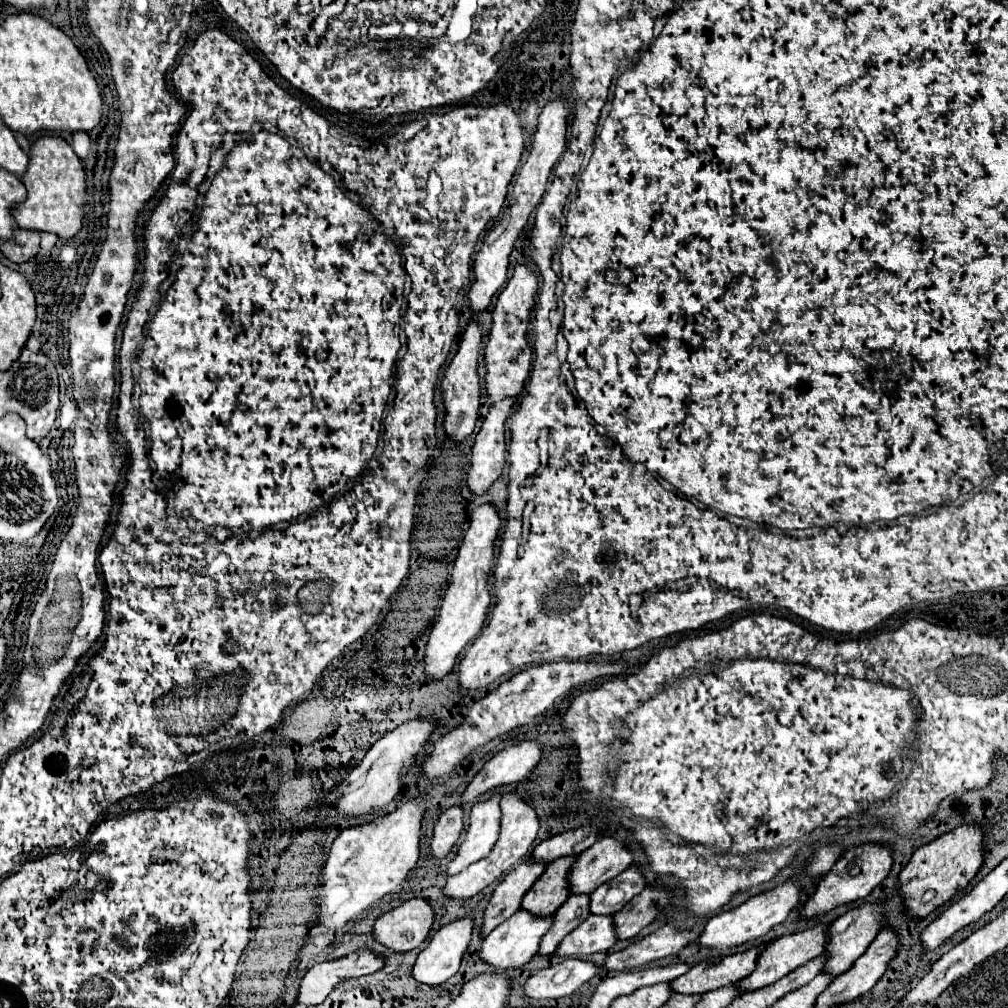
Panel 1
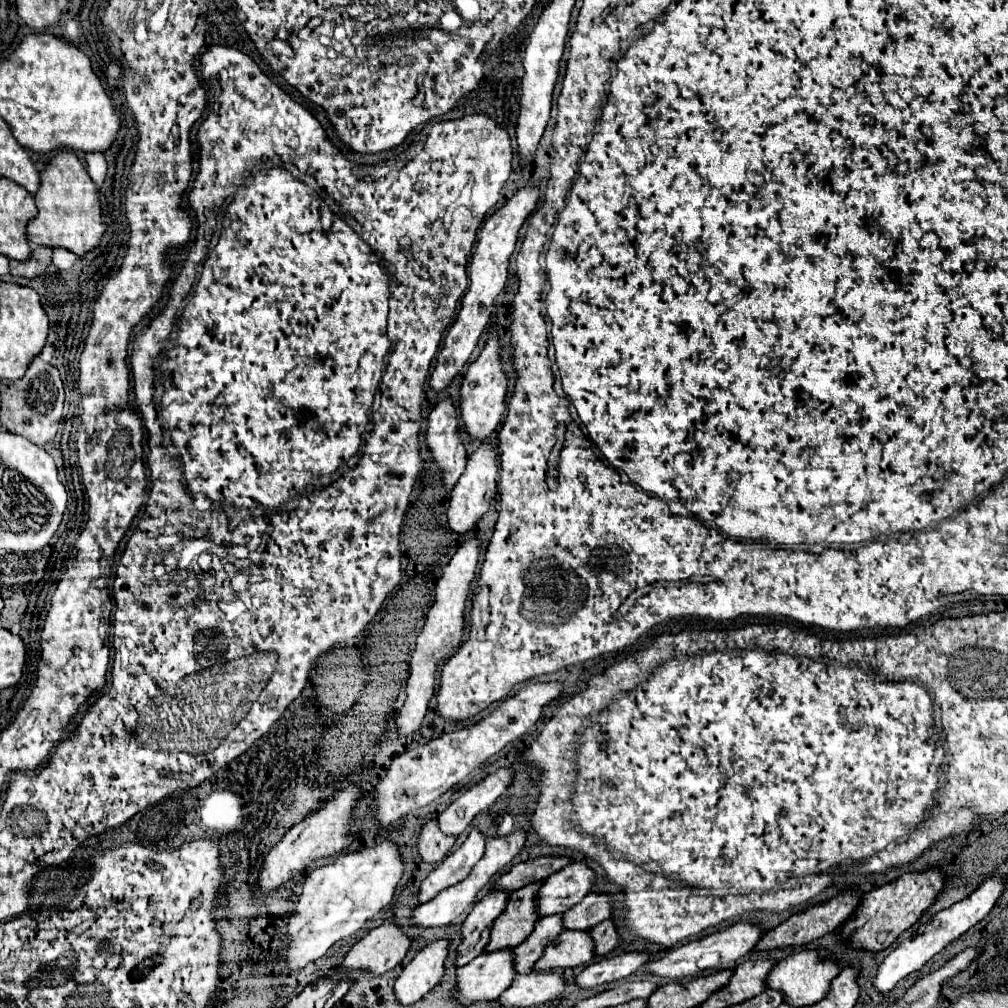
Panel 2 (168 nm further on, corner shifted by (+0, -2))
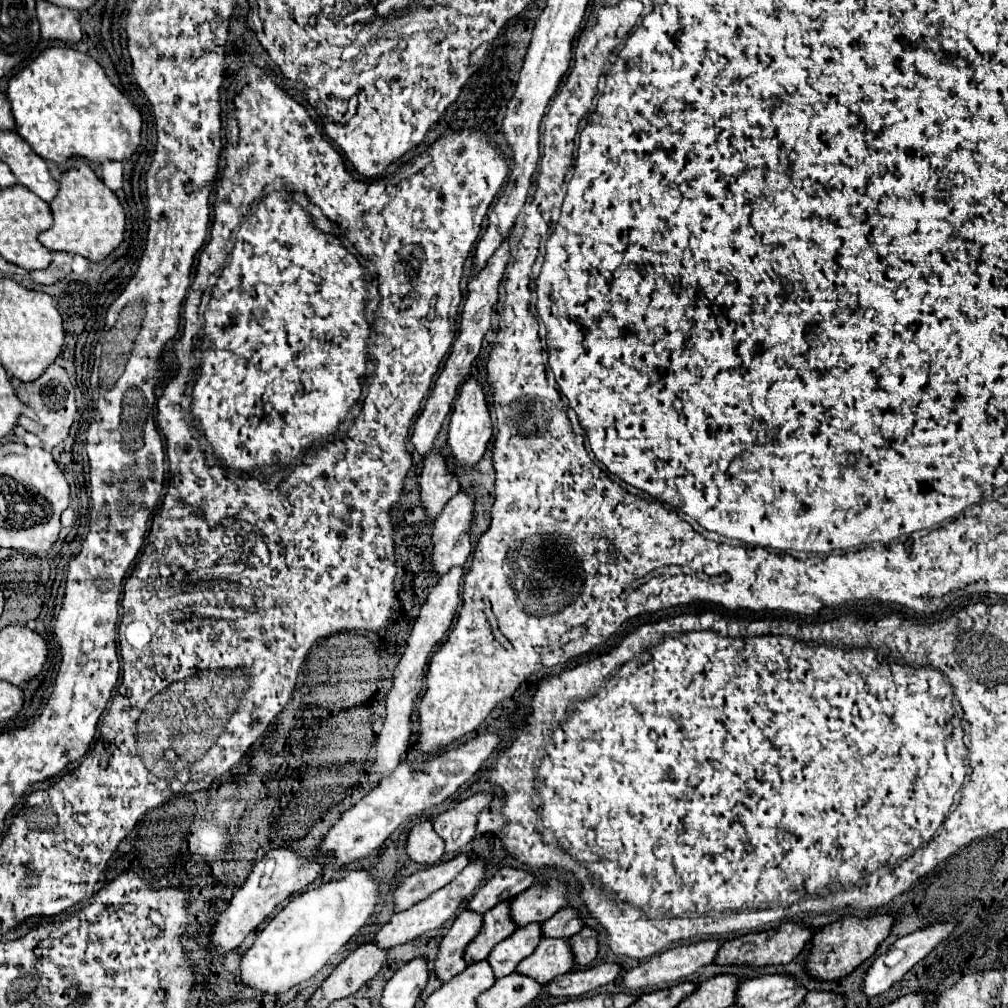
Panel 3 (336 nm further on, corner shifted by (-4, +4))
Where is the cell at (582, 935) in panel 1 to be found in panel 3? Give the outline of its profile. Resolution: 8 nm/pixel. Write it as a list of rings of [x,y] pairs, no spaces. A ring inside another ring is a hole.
[[[543,939],[539,947],[521,961],[515,973],[533,977],[541,985],[547,985],[555,977],[569,973],[573,967],[573,953],[567,939]]]

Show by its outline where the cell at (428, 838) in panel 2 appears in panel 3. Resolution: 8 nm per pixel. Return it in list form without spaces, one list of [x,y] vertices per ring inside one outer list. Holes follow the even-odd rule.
[[[429,821],[419,823],[409,831],[405,851],[411,861],[415,861],[419,865],[435,865],[441,861],[443,849],[445,849],[445,843],[431,829]]]

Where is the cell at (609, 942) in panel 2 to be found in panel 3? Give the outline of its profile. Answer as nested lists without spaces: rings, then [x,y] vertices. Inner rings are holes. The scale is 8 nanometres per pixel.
[[[583,927],[577,935],[569,939],[569,947],[575,959],[575,965],[585,967],[597,957],[597,931]]]

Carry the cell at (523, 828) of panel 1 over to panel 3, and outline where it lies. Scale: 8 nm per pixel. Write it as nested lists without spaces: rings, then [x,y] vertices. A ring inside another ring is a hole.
[[[481,859],[471,861],[471,863],[469,863],[451,883],[447,883],[443,889],[439,889],[439,891],[435,891],[433,895],[429,895],[427,899],[415,903],[415,905],[409,907],[407,911],[393,915],[393,917],[375,933],[373,943],[375,943],[377,947],[381,947],[381,949],[391,949],[391,947],[395,947],[395,945],[413,941],[415,937],[419,937],[419,935],[423,935],[423,933],[427,933],[427,931],[431,931],[431,929],[439,929],[441,925],[447,923],[447,919],[451,919],[451,917],[457,913],[457,909],[459,909],[463,903],[467,903],[467,901],[473,897],[473,893],[481,887],[483,875],[485,875],[485,863],[483,863]]]

